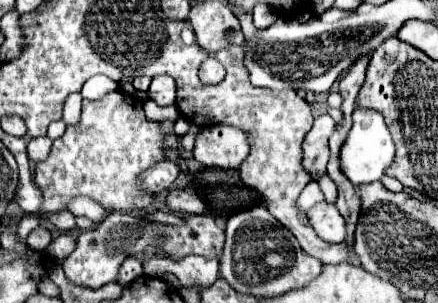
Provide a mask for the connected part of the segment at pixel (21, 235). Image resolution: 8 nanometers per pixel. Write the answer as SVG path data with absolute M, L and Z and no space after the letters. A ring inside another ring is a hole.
M26 215L26 217L24 217L20 223L18 223L18 231L16 231L16 237L18 237L20 241L26 241L28 233L30 233L30 231L32 231L32 227L34 227L32 223L36 221L36 217L38 217L38 215Z

